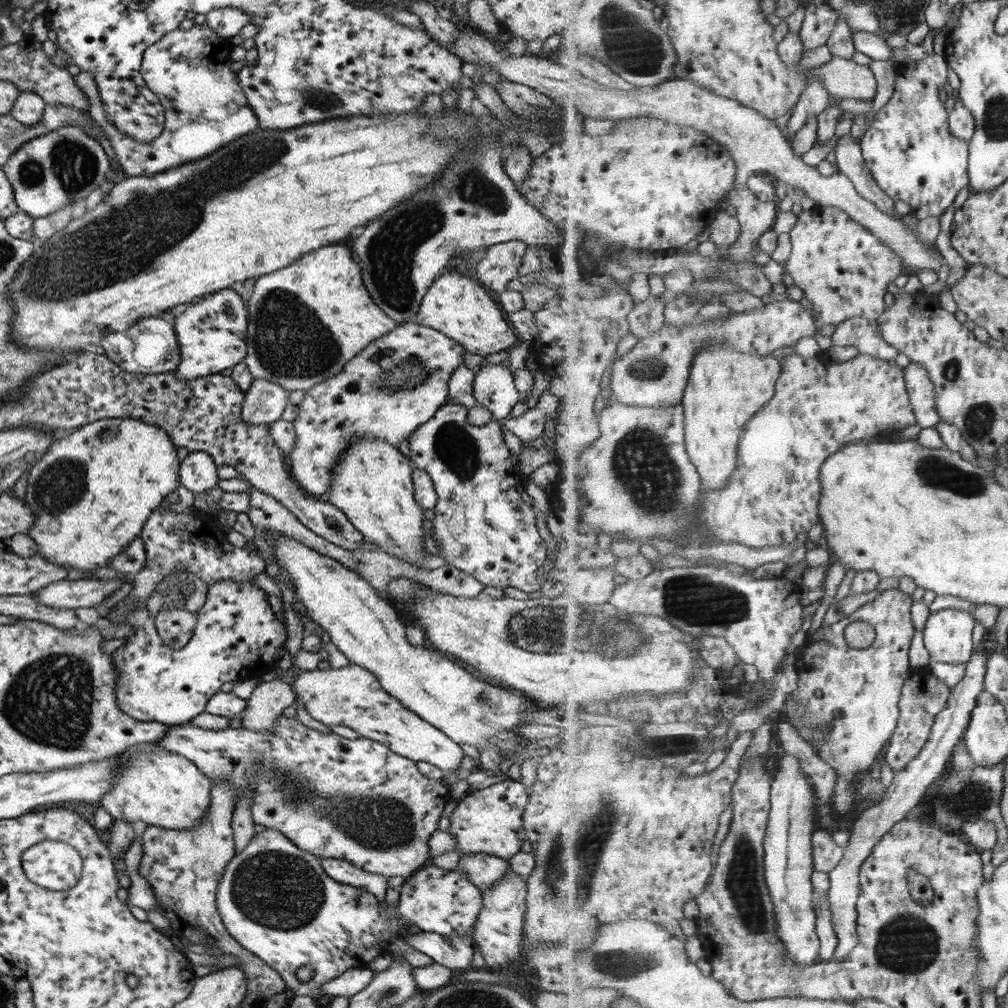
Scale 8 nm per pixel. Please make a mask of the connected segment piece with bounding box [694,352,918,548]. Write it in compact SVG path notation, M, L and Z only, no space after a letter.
M793 352L791 355L782 358L781 365L783 366L783 372L776 384L777 396L757 416L753 416L753 420L749 422L749 428L745 428L745 436L742 435L742 438L745 438L745 440L740 440L738 452L738 464L740 467L737 468L737 472L733 474L729 484L721 489L714 491L713 489L702 488L700 516L697 515L694 520L702 521L702 526L706 530L710 530L710 534L713 536L709 542L703 542L704 544L718 541L738 542L745 546L753 546L753 548L763 548L763 546L781 546L789 544L789 542L795 542L801 532L809 532L815 524L820 522L820 500L821 495L823 495L820 469L824 467L824 462L833 453L840 451L842 448L847 448L850 444L861 444L861 440L887 436L902 428L907 428L907 426L918 424L916 413L913 412L911 398L909 398L904 369L901 366L894 365L891 361L859 353L852 360L839 363L831 360L825 353L816 354L813 358L803 358L803 356Z

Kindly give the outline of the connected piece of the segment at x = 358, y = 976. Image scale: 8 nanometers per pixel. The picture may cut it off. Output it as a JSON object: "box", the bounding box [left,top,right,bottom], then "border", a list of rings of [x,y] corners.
{"box":[318,968,374,997],"border":[[[350,968],[339,976],[333,977],[327,983],[323,983],[318,990],[320,995],[346,996],[350,997],[356,992],[363,990],[369,984],[370,978],[374,975],[368,968]]]}

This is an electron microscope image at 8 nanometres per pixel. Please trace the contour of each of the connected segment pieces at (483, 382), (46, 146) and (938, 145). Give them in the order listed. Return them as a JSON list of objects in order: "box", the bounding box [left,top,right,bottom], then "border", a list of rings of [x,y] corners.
[{"box":[472,364,520,422],"border":[[[487,364],[474,372],[472,396],[475,404],[486,408],[492,420],[498,422],[509,417],[513,406],[520,401],[512,374],[499,364]]]},{"box":[1,125,114,219],"border":[[[67,125],[20,144],[20,147],[9,155],[1,167],[11,185],[14,203],[18,206],[19,211],[33,219],[54,213],[67,201],[74,202],[77,197],[86,196],[97,188],[97,185],[105,180],[106,173],[114,168],[95,139],[85,136],[80,128]]]},{"box":[860,54,970,220],"border":[[[945,54],[933,55],[929,58],[916,61],[916,67],[912,63],[903,63],[899,65],[899,76],[896,80],[896,91],[893,94],[891,100],[881,109],[876,111],[874,120],[868,131],[866,132],[863,139],[860,141],[862,146],[862,153],[864,154],[865,160],[867,161],[868,168],[873,175],[873,178],[878,182],[878,185],[895,201],[899,202],[902,200],[911,206],[911,212],[915,212],[919,220],[928,219],[929,216],[941,216],[945,214],[945,210],[955,202],[955,198],[959,196],[959,192],[963,188],[970,187],[970,176],[969,176],[969,143],[965,140],[959,139],[950,127],[950,112],[947,112],[943,100],[941,100],[941,88],[947,86],[949,82],[949,64]]]}]

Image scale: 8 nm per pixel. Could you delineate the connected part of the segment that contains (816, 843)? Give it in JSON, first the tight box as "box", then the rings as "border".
{"box":[813,829,845,873],"border":[[[820,829],[813,834],[813,861],[816,870],[830,873],[844,858],[845,849],[835,844],[831,831]]]}

